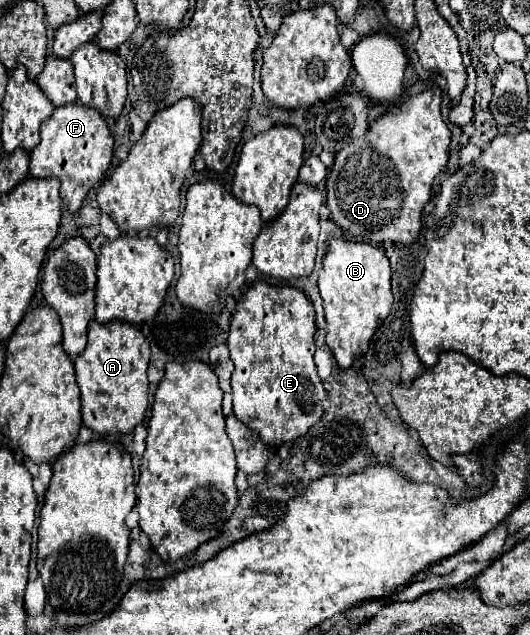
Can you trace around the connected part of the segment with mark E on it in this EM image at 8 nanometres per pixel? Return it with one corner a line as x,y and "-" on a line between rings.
255,282
231,318
227,346
235,372
231,376
233,412
255,430
267,446
295,444
325,412
327,392
313,362
315,310
299,288

